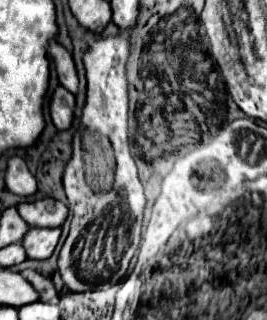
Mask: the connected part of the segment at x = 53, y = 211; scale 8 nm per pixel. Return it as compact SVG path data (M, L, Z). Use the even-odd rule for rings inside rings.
M54 198L22 202L18 206L18 212L28 222L30 228L56 228L56 226L62 226L68 216L66 204L62 204Z

